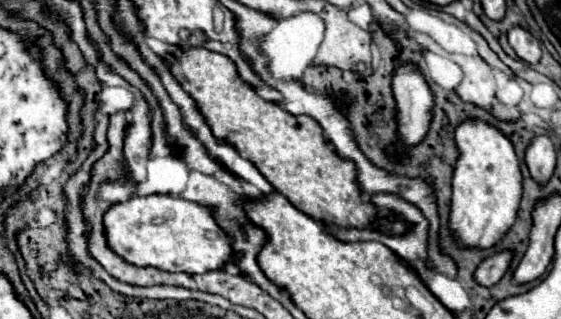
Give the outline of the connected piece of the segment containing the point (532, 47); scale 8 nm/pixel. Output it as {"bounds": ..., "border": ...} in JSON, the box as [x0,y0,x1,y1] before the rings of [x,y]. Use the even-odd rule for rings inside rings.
{"bounds":[508,26,542,64],"border":[[[514,26],[508,32],[508,42],[510,42],[512,50],[518,54],[520,60],[524,60],[526,64],[538,64],[542,52],[540,52],[538,40],[530,32],[526,32],[520,26]]]}

